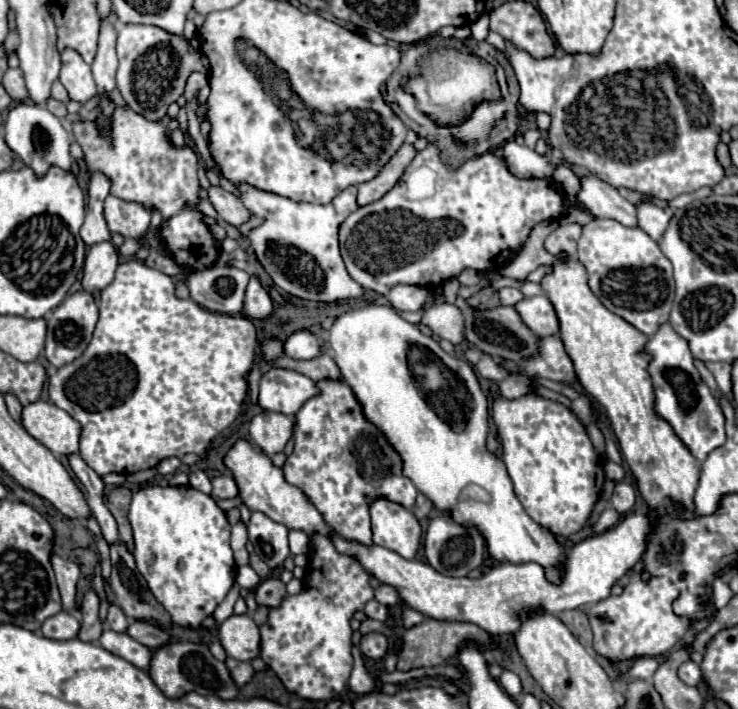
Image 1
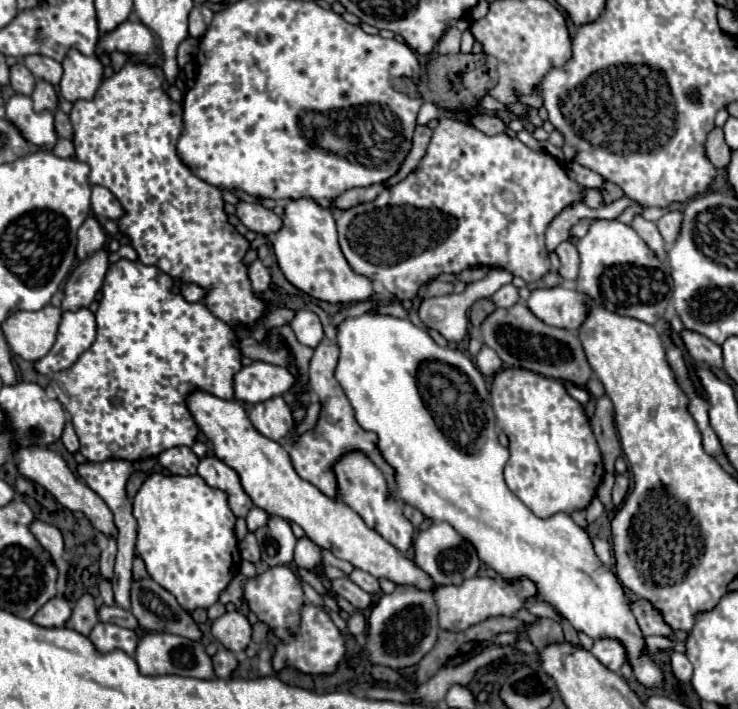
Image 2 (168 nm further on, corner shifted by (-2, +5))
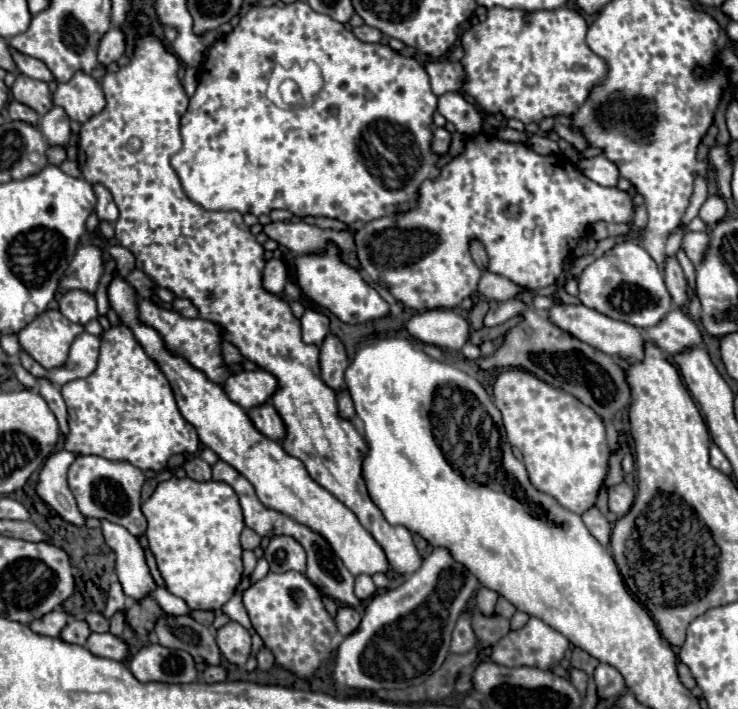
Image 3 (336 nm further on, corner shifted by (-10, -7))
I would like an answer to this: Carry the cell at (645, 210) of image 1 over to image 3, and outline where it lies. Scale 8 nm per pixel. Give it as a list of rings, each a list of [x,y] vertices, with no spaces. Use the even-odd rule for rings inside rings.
[[[684,232],[680,248],[686,252],[686,256],[700,264],[700,256],[704,256],[704,244],[708,244],[708,234],[706,232]]]

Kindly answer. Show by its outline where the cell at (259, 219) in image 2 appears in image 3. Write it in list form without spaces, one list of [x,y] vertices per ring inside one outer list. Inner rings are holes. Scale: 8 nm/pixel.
[[[270,222],[264,226],[264,232],[270,240],[274,240],[298,254],[322,252],[326,242],[332,240],[334,244],[338,244],[342,248],[344,256],[346,254],[354,256],[354,248],[352,248],[354,228],[348,228],[344,232],[334,232],[334,230],[320,230],[320,228],[304,224],[304,222]]]

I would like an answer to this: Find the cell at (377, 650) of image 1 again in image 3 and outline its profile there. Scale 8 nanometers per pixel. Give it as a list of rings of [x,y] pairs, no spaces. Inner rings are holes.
[[[342,606],[342,608],[338,610],[338,614],[336,614],[336,626],[338,626],[338,630],[340,630],[344,636],[350,636],[352,632],[356,632],[358,626],[360,626],[360,622],[362,622],[362,616],[360,616],[360,612],[354,610],[354,608]]]

